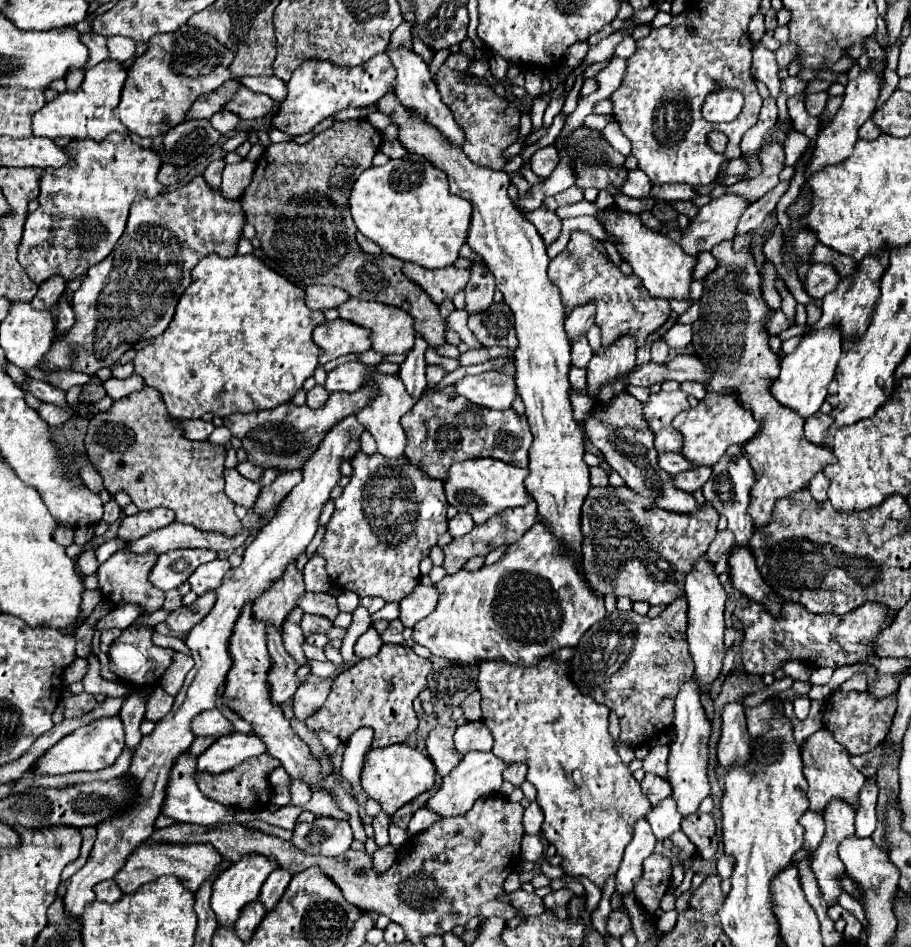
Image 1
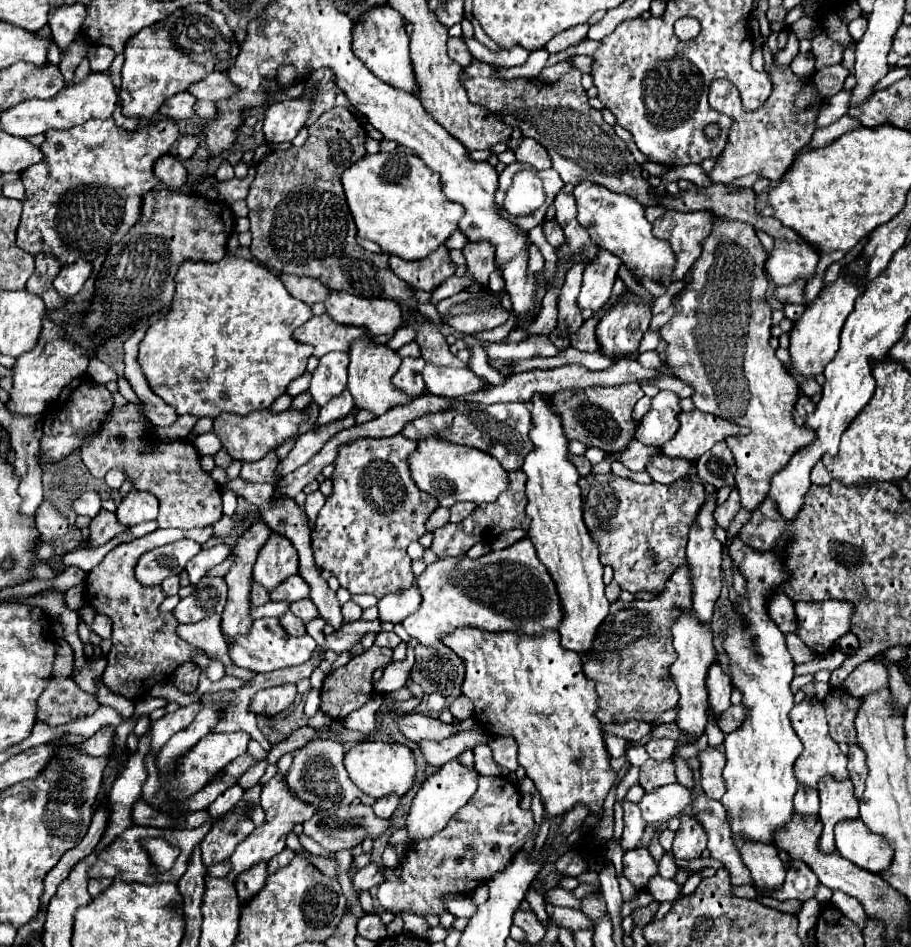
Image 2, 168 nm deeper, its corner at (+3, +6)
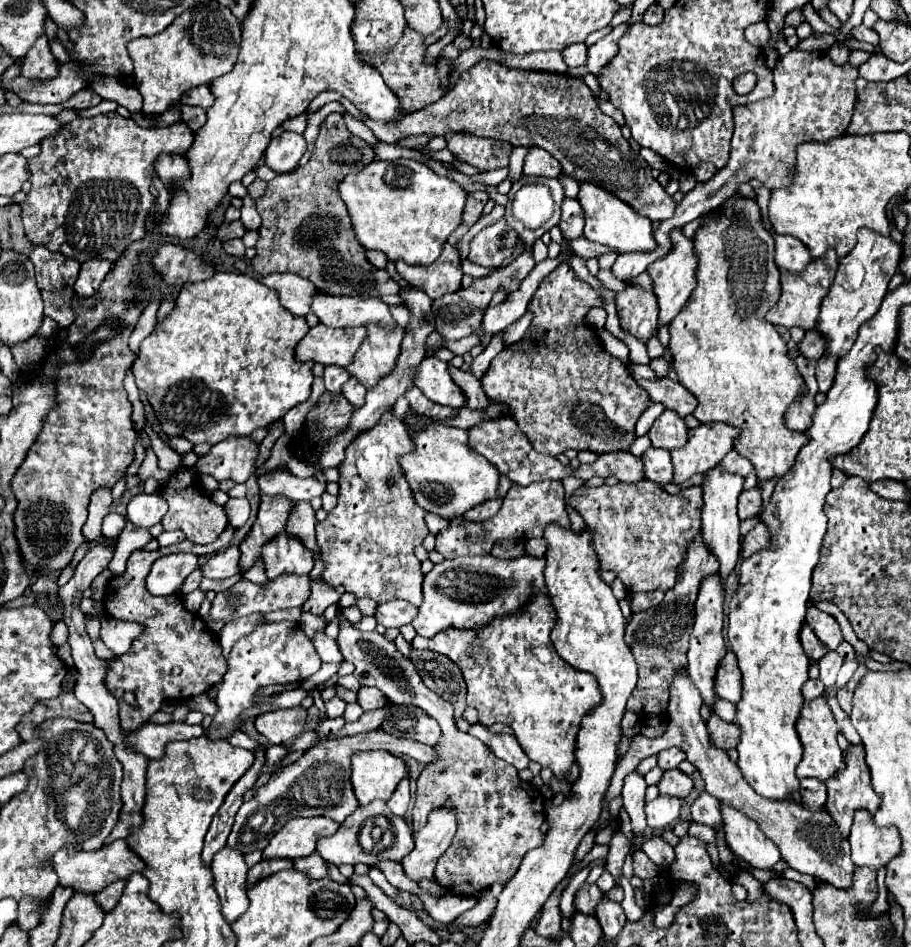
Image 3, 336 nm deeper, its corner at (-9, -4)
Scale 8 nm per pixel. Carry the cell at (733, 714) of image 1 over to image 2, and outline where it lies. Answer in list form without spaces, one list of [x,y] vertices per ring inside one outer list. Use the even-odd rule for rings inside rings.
[[[713,662],[713,666],[709,668],[707,690],[709,690],[709,704],[715,712],[723,712],[731,706],[731,702],[729,702],[729,698],[731,698],[731,680],[721,670],[721,666],[717,662]]]

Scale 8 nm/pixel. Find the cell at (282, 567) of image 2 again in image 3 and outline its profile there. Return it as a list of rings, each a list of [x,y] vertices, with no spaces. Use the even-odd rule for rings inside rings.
[[[285,532],[265,544],[261,558],[269,580],[285,574],[311,572],[311,552],[307,552],[307,548],[299,544],[299,540],[291,540],[291,536],[287,536]]]

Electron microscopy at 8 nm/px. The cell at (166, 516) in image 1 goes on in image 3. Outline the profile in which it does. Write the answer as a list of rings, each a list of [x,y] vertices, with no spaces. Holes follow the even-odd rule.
[[[137,494],[127,504],[127,518],[141,528],[151,528],[167,514],[167,502],[155,494]]]

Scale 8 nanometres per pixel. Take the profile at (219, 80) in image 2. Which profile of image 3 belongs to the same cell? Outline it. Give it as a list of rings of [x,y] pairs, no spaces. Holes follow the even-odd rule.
[[[207,84],[199,86],[199,88],[191,88],[189,92],[183,94],[183,104],[189,104],[189,106],[201,106],[203,110],[211,108],[215,102],[215,96],[211,92],[211,88]]]

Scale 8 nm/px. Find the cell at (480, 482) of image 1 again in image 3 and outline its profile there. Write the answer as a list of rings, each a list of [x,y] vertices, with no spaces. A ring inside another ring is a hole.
[[[431,424],[431,428],[427,428],[427,432],[419,432],[413,442],[417,446],[415,452],[403,456],[401,464],[415,494],[415,500],[427,512],[451,520],[455,516],[463,516],[477,504],[499,498],[501,472],[481,454],[467,448],[467,430]]]

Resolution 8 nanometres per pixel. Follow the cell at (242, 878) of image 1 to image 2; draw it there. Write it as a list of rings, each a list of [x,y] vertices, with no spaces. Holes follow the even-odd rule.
[[[278,770],[275,776],[263,784],[263,792],[261,792],[261,808],[265,812],[265,824],[261,824],[261,828],[257,826],[249,838],[243,840],[243,844],[239,844],[231,856],[231,864],[233,864],[233,872],[227,876],[231,882],[235,882],[235,878],[239,876],[239,872],[249,870],[253,864],[261,862],[261,860],[271,860],[275,854],[279,854],[285,848],[285,838],[287,834],[293,830],[295,824],[303,824],[305,820],[309,820],[315,814],[315,808],[309,804],[299,802],[297,798],[293,798],[285,784],[283,784],[283,776]]]

